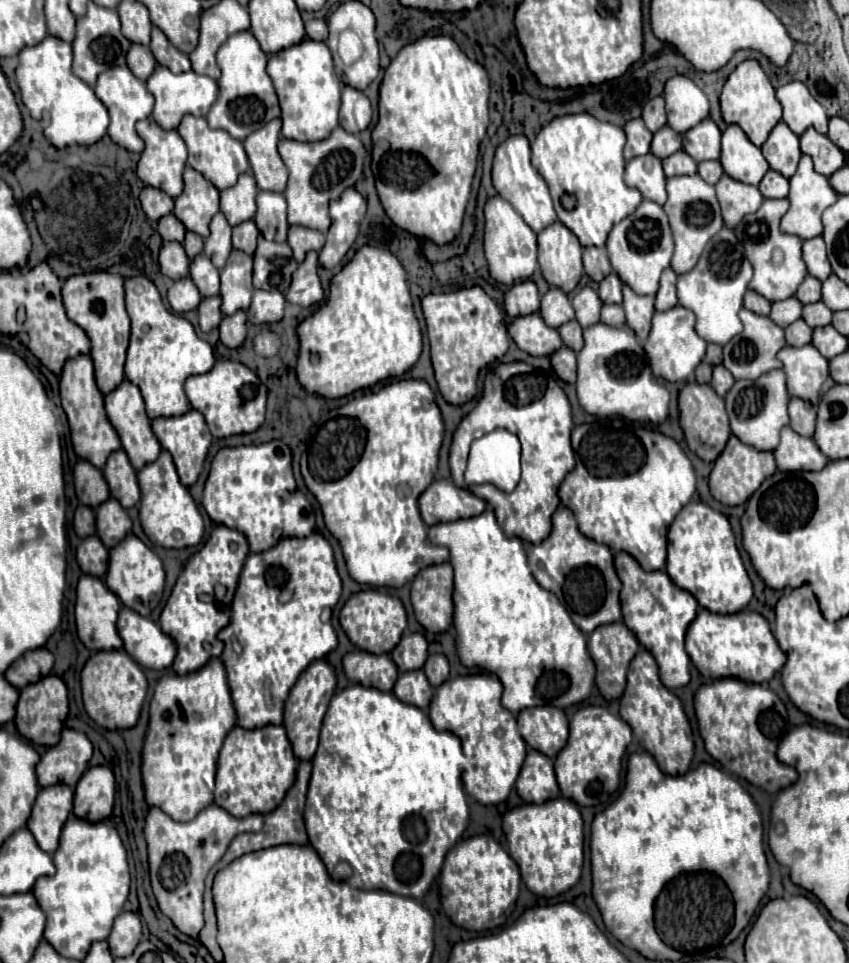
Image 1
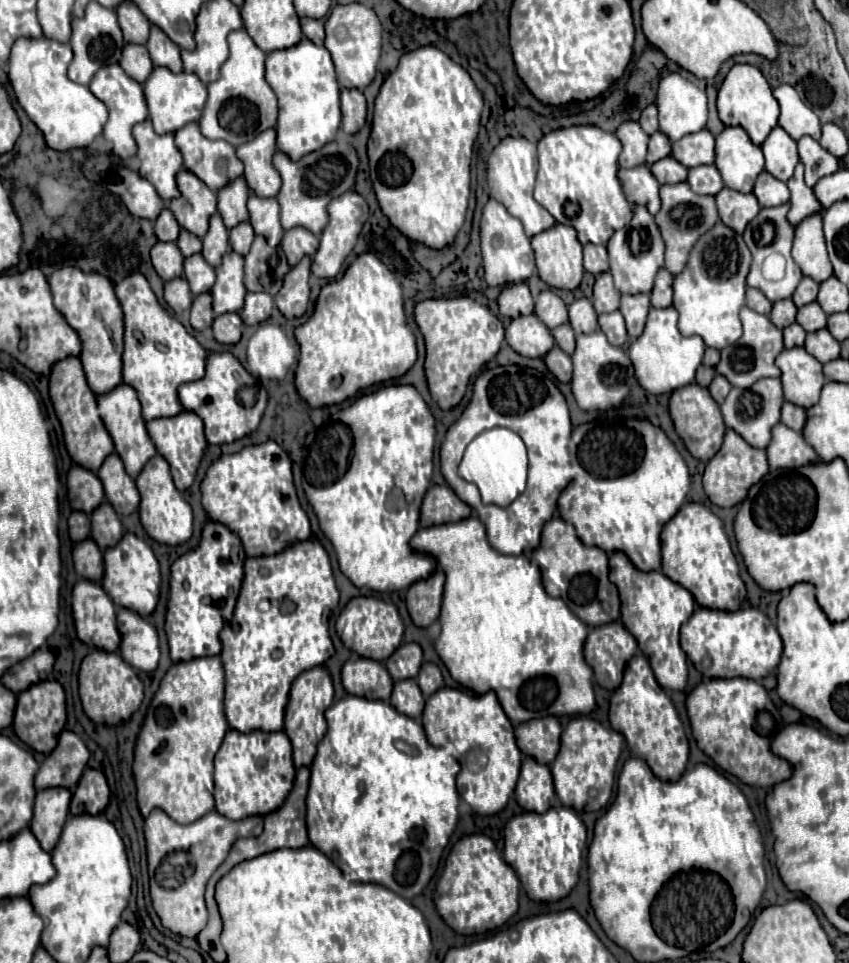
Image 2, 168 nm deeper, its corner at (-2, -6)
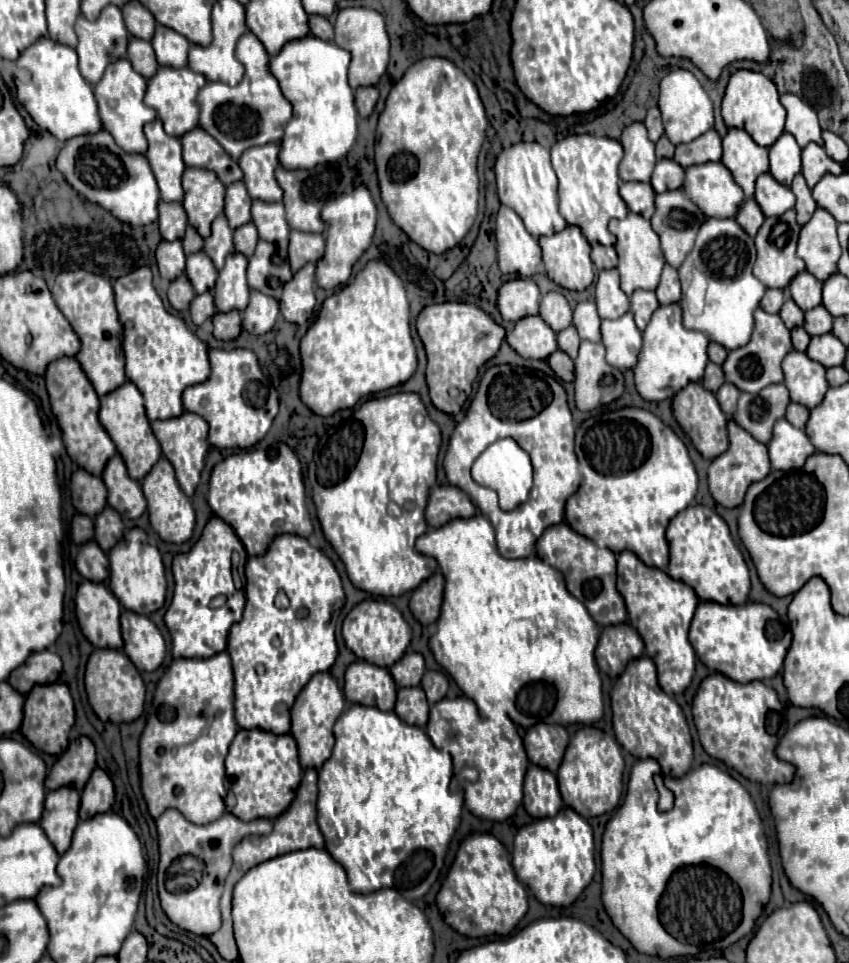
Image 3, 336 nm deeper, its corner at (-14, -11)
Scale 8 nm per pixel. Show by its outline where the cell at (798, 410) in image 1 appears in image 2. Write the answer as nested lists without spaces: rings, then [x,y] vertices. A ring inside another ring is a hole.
[[[783,403],[783,409],[781,409],[781,421],[791,427],[793,431],[801,433],[805,423],[807,423],[807,411],[799,405],[793,405],[793,403]]]

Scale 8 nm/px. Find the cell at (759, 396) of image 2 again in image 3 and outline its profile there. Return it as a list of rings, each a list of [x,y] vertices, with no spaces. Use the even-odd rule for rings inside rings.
[[[771,384],[757,394],[743,392],[733,420],[745,428],[755,440],[767,444],[773,436],[773,424],[785,416],[789,392],[785,384]]]

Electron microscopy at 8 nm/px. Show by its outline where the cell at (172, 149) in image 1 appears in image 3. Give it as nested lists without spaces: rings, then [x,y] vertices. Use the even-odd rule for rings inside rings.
[[[159,118],[145,126],[145,136],[149,142],[145,156],[157,178],[161,198],[167,202],[181,202],[183,200],[181,176],[183,176],[185,164],[181,158],[179,138],[169,136],[163,130],[163,124]]]

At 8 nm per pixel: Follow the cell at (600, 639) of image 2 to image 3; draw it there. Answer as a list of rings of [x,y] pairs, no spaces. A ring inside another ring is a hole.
[[[621,622],[603,628],[595,648],[595,660],[601,672],[617,678],[619,672],[623,672],[625,664],[639,658],[643,650],[643,640],[635,632],[635,628],[627,622]]]

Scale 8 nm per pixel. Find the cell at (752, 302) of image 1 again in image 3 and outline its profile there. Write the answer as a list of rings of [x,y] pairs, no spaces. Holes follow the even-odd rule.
[[[767,288],[765,296],[763,296],[763,300],[761,300],[761,308],[763,308],[765,312],[777,314],[779,308],[783,306],[783,302],[785,302],[785,290],[781,290],[781,288]]]

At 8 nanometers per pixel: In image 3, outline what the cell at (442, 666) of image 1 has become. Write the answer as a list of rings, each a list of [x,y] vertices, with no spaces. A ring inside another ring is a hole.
[[[429,670],[429,672],[425,672],[425,676],[421,680],[421,688],[423,688],[425,696],[427,696],[427,702],[429,704],[435,704],[435,702],[439,702],[439,700],[445,698],[447,688],[449,688],[449,682],[447,682],[445,674],[435,672],[435,670]]]

